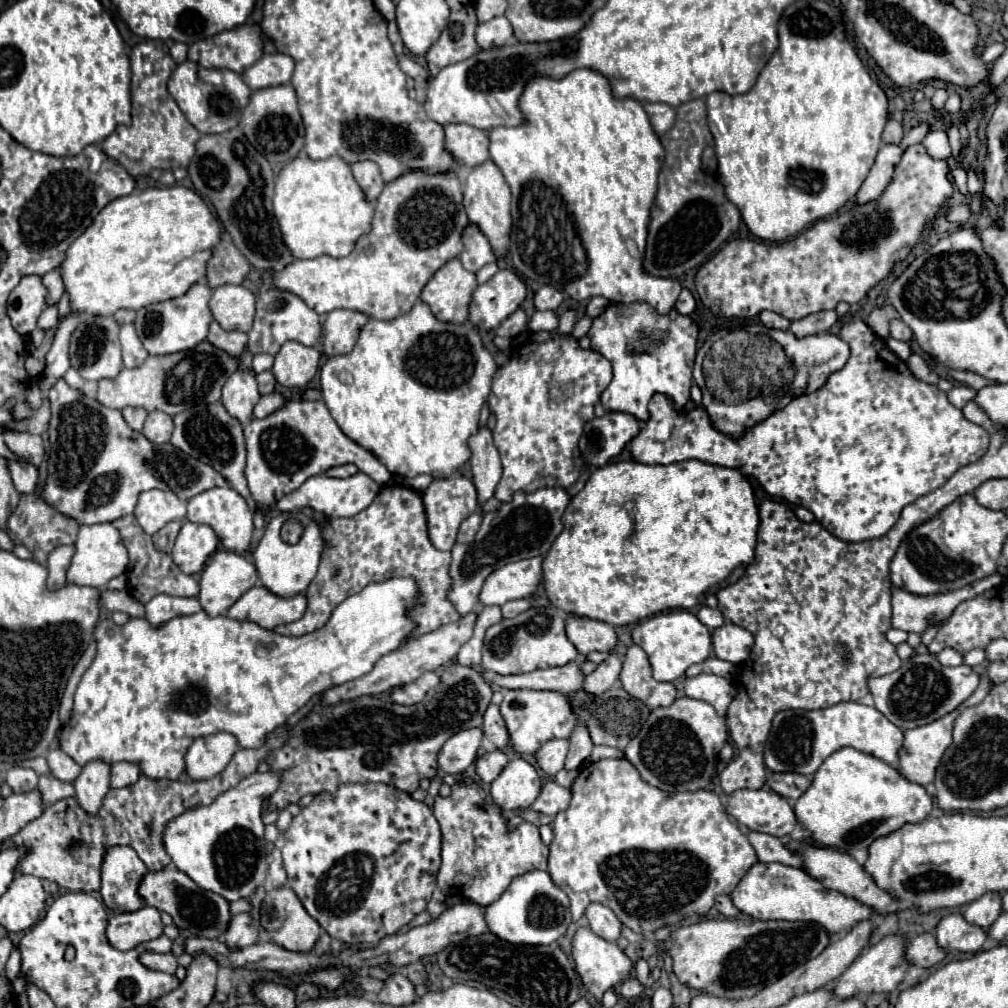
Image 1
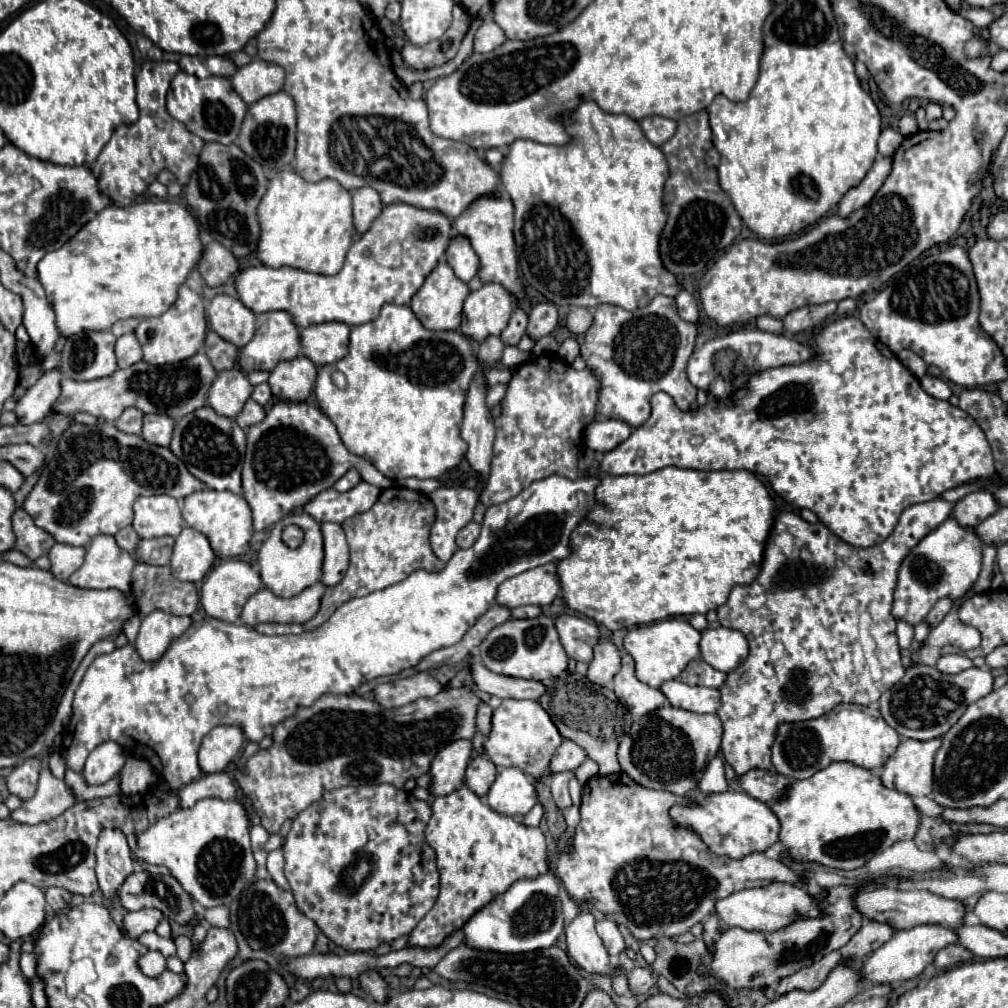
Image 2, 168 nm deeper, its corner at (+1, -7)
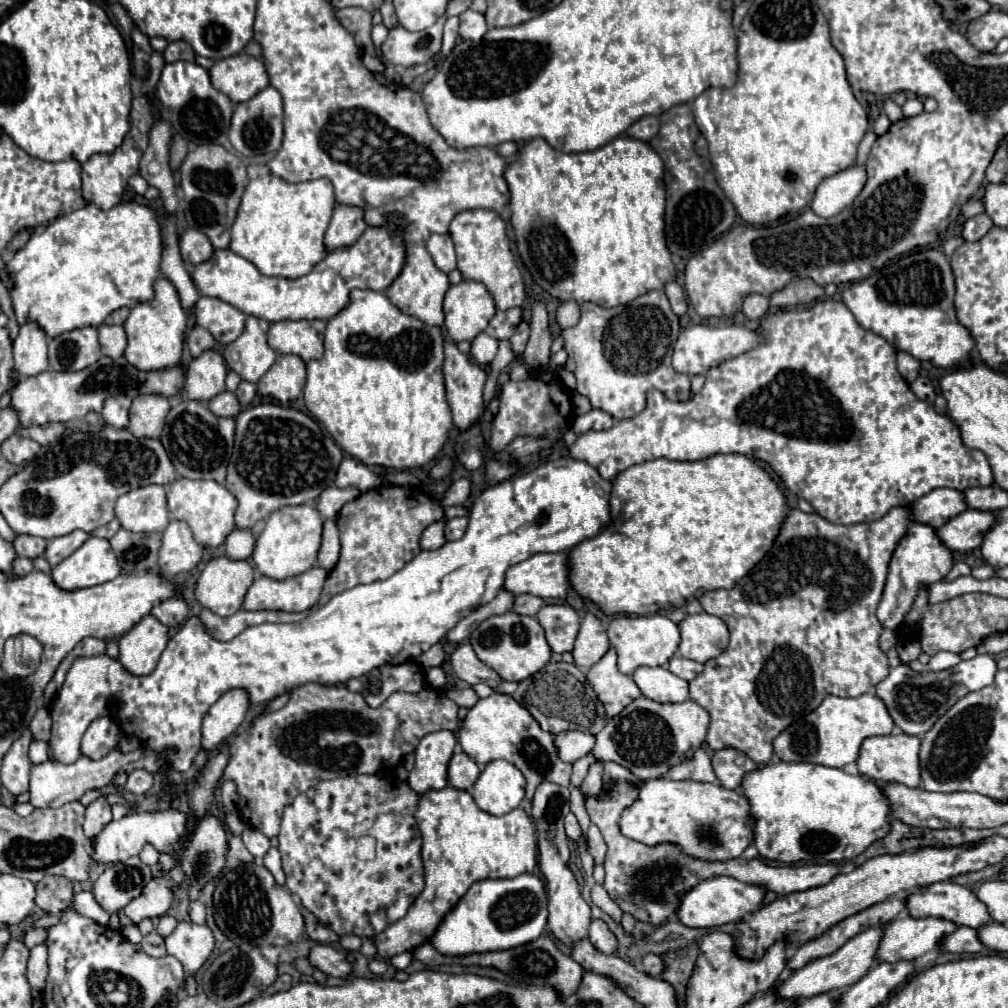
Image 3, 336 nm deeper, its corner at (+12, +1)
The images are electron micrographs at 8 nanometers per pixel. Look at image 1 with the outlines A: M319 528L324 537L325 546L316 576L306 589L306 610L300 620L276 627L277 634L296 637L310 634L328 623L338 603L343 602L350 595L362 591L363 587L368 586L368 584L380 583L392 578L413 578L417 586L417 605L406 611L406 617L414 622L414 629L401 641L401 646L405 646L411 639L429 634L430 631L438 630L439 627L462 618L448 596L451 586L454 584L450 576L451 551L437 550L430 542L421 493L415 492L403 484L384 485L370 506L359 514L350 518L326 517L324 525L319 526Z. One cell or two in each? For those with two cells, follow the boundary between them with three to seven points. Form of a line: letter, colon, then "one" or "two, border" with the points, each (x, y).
A: one

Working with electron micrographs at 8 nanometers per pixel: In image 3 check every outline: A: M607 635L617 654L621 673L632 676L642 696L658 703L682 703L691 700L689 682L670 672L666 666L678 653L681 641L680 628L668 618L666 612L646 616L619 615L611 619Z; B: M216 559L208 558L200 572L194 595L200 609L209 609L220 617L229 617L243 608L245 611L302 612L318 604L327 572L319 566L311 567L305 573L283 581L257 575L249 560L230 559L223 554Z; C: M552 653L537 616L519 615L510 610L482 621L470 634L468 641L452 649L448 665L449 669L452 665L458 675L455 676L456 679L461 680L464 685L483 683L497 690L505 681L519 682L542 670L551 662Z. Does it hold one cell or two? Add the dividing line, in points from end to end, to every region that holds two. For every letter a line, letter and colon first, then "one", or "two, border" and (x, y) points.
A: two, border (665, 667), (663, 665), (645, 665), (637, 668), (630, 675)
B: two, border (256, 574), (243, 596), (242, 607)
C: two, border (468, 641), (473, 652), (504, 682)

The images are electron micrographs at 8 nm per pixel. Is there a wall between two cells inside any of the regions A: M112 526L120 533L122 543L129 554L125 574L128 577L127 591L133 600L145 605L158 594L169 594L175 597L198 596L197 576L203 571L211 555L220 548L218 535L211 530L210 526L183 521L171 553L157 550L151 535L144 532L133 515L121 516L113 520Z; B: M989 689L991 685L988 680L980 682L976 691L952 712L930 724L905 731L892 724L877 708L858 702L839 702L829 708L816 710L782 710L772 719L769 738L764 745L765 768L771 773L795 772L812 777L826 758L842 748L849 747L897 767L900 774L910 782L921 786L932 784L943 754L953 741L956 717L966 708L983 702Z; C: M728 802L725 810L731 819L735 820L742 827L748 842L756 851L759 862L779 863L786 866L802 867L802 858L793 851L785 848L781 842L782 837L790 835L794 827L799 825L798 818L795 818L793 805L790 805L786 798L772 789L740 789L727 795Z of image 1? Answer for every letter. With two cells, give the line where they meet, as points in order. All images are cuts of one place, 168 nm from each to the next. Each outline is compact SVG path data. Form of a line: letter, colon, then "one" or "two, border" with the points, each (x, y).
A: two, border (171, 553), (172, 561), (183, 573), (196, 576)
B: two, border (903, 731), (903, 742), (898, 754), (897, 767)
C: two, border (743, 829), (770, 833), (781, 838)

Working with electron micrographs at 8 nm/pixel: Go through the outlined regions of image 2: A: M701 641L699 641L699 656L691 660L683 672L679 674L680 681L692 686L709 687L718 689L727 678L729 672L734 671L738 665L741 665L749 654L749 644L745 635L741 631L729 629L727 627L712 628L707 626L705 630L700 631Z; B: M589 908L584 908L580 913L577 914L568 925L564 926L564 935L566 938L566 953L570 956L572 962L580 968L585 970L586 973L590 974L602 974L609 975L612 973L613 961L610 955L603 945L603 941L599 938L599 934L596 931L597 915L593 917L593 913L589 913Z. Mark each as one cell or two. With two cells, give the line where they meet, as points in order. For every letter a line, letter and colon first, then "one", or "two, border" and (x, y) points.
A: two, border (700, 658), (713, 667), (726, 674)
B: one

